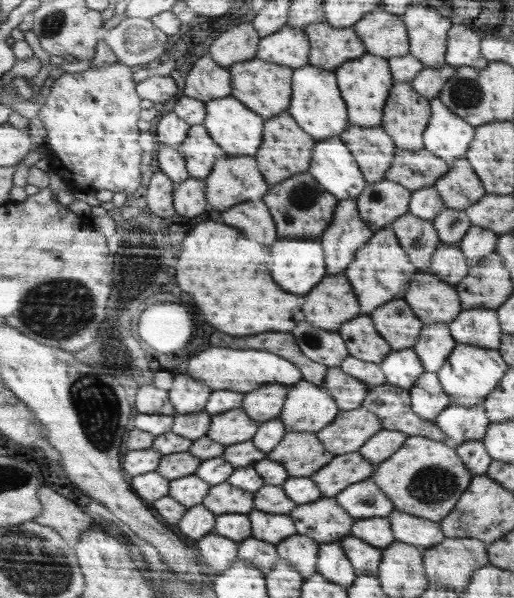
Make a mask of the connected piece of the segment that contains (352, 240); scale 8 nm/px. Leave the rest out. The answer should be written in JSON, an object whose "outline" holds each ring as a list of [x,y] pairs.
{"outline":[[[343,200],[331,229],[319,238],[325,255],[327,275],[343,273],[354,263],[355,256],[363,245],[370,242],[374,232],[361,219],[356,200]]]}

